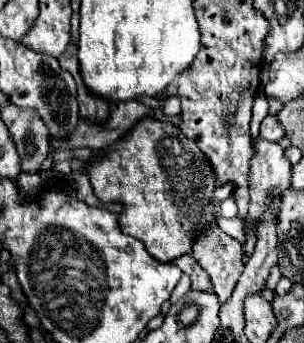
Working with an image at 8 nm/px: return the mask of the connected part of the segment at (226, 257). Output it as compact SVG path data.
M207 227L201 231L201 235L195 235L191 255L209 275L213 293L221 303L225 303L231 297L239 275L243 273L241 243L217 227Z

